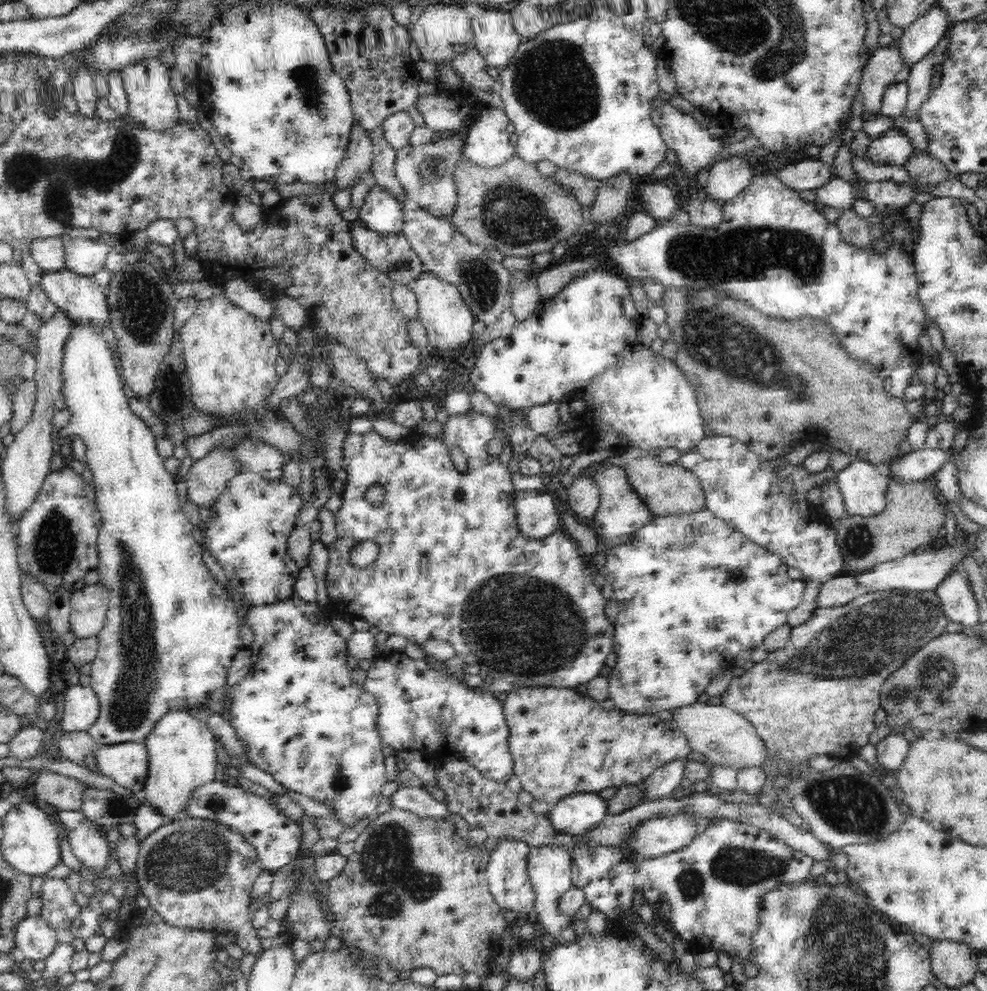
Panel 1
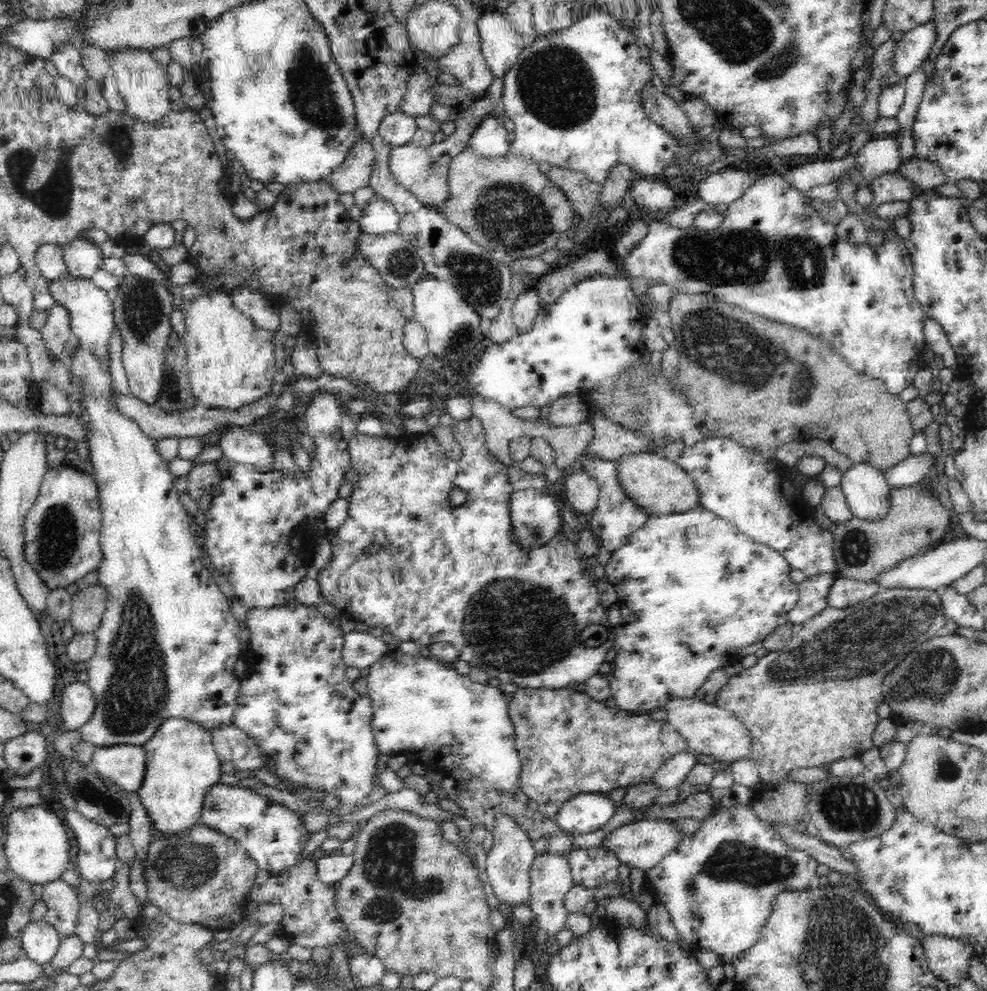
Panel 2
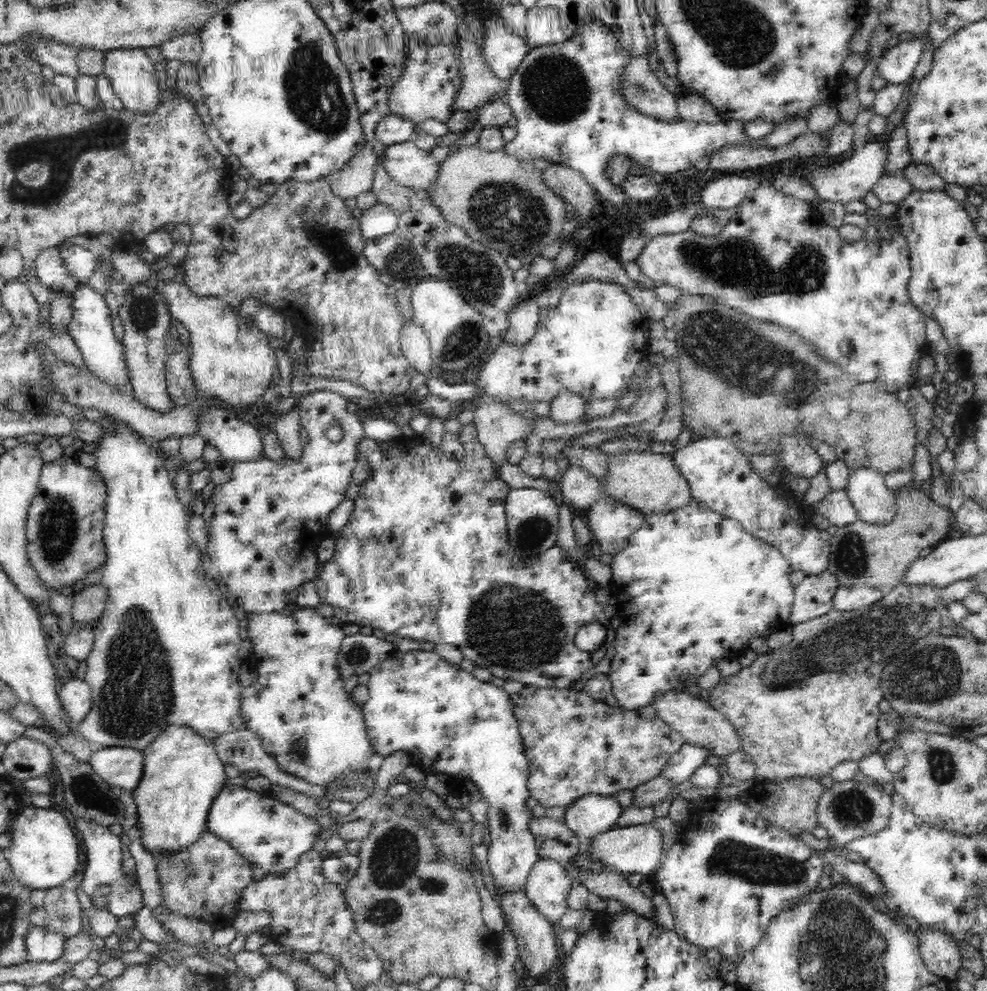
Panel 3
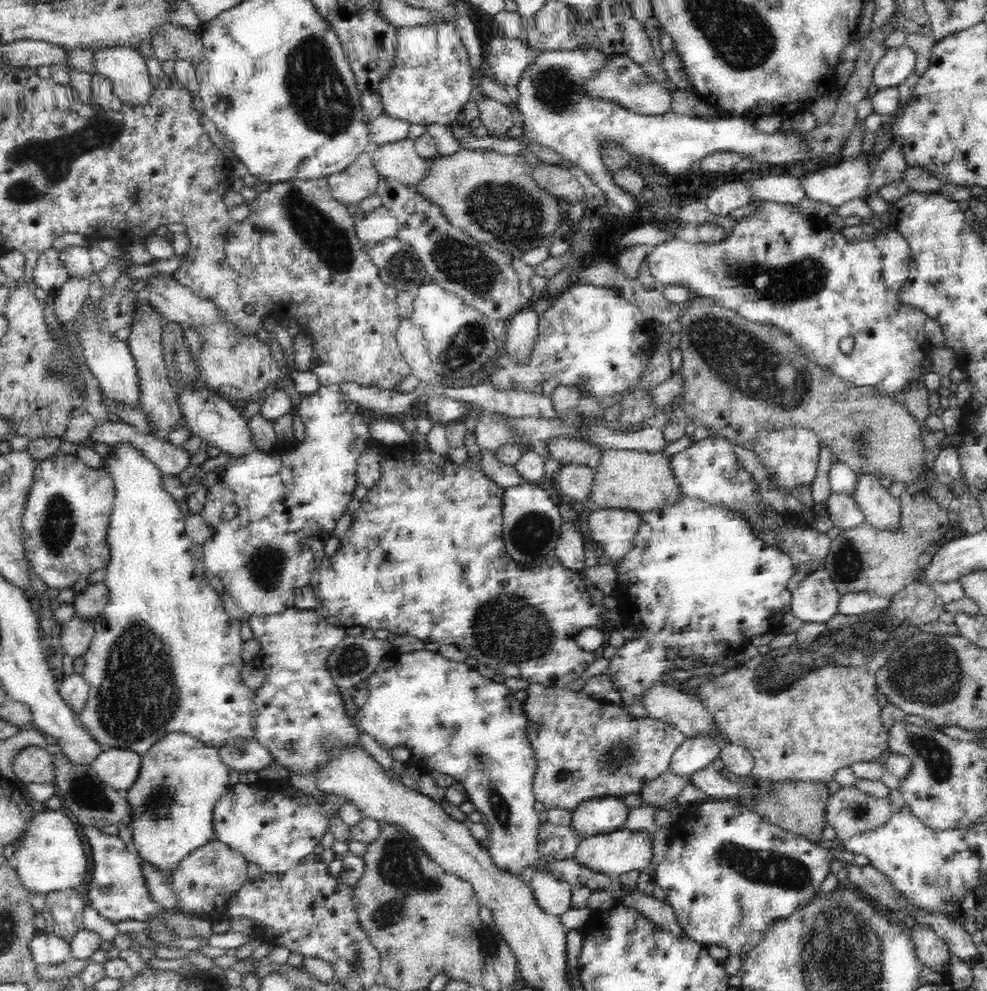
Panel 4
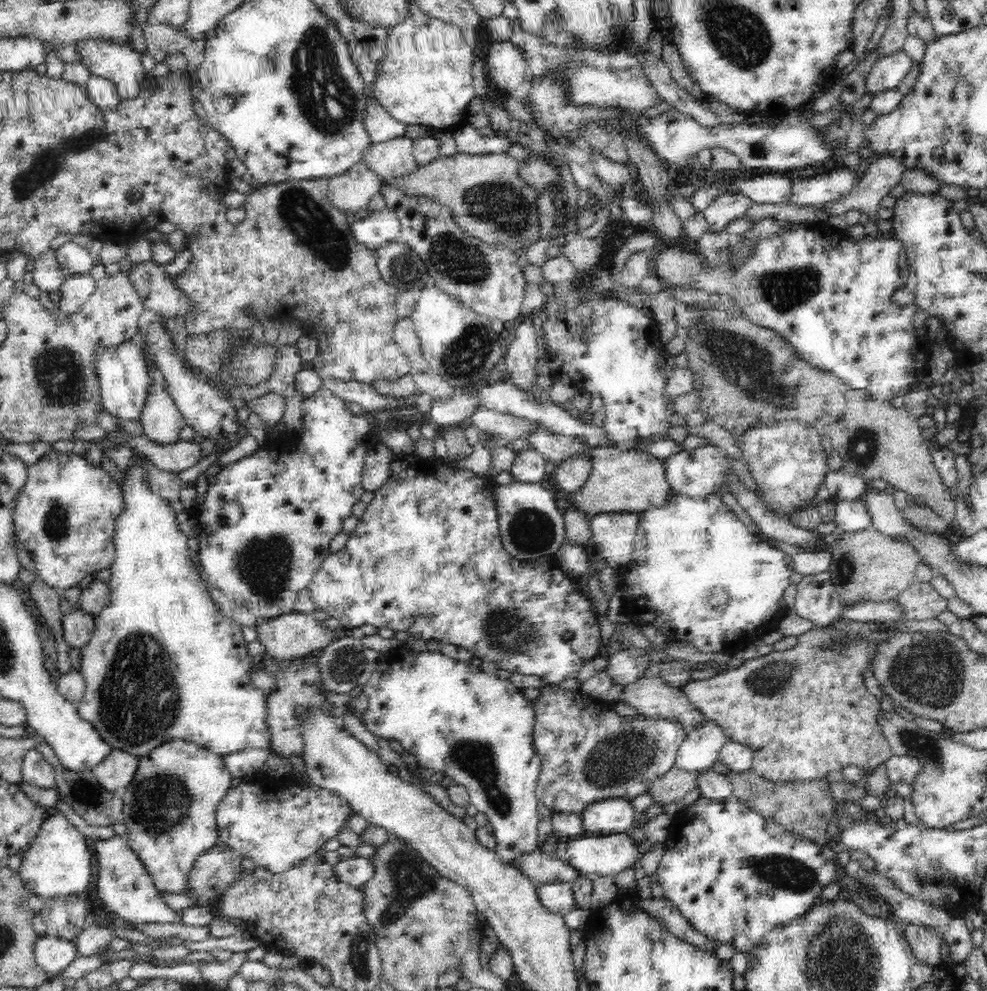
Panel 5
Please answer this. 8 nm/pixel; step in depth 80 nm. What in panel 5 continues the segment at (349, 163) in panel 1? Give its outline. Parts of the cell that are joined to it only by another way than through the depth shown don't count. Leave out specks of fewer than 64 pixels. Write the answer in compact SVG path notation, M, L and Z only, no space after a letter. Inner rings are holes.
M358 161L351 169L329 178L328 198L332 205L350 218L363 219L369 214L368 201L379 193L383 179L373 173L364 161Z

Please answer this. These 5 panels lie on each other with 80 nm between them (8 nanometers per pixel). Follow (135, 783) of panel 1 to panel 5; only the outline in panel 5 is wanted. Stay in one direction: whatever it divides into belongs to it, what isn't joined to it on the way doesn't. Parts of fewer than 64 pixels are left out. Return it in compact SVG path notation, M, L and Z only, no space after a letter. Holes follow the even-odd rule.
M113 749L104 762L100 762L92 772L100 786L112 793L121 793L136 777L139 757L119 749Z

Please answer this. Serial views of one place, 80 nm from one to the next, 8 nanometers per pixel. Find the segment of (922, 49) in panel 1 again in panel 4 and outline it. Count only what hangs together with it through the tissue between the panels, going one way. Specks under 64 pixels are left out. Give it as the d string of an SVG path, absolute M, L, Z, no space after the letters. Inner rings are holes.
M900 44L884 52L872 73L872 84L879 89L898 87L915 70L916 54L908 45Z

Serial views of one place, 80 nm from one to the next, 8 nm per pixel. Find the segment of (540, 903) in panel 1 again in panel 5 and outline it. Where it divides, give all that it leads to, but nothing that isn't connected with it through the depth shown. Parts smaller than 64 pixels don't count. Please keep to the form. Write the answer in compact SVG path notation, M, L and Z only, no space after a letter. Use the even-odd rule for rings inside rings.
M565 882L549 883L537 884L540 903L546 910L563 917L567 912L577 908L572 884Z

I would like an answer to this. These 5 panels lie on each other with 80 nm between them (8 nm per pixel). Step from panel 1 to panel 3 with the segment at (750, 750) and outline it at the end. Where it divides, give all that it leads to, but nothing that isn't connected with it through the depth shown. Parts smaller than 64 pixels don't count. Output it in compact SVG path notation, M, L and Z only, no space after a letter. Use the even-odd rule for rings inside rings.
M668 690L664 694L656 694L656 698L652 698L652 706L658 718L670 725L672 730L679 732L688 744L703 746L710 755L724 759L725 756L741 750L740 737L736 736L732 723L720 711L712 708L708 701L698 696L685 691Z

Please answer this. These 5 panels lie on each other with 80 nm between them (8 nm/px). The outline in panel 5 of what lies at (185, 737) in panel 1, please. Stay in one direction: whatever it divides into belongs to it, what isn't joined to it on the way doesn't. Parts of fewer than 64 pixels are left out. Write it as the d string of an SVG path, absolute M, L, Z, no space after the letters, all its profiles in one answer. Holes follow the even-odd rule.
M172 740L157 746L148 755L139 757L136 777L125 790L119 793L123 799L122 822L128 828L128 844L140 857L150 873L158 892L188 895L188 882L192 865L201 854L218 843L219 831L216 809L231 790L231 776L223 758L190 741Z

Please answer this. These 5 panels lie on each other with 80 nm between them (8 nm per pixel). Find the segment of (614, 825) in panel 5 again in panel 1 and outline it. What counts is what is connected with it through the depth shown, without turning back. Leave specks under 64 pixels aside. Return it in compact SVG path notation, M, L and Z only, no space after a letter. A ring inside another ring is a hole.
M596 793L572 794L556 802L549 810L548 819L560 834L582 836L598 826L608 816L607 802Z

